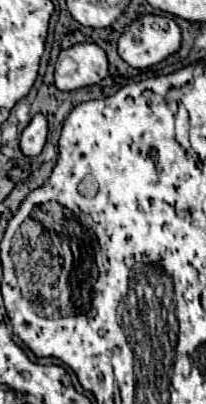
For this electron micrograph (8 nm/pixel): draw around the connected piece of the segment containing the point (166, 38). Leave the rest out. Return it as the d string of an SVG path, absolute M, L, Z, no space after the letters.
M140 16L118 40L118 54L132 68L150 68L180 50L180 28L168 16Z

